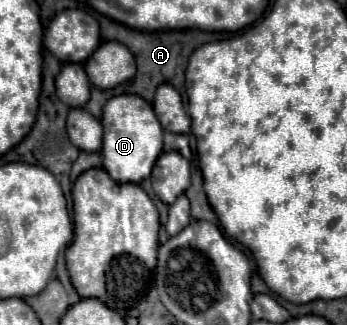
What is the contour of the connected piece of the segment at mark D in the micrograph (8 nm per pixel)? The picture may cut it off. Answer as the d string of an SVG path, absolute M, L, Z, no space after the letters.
M140 95L112 97L102 111L104 145L102 161L108 175L118 183L140 183L150 177L150 171L162 153L162 125L158 123L154 109Z

